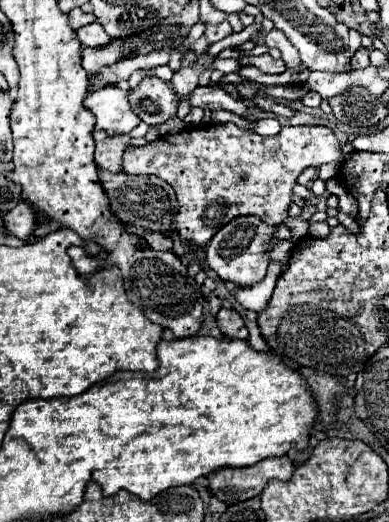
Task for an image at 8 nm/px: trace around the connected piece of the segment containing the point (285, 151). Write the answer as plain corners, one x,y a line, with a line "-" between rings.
207,124
183,128
183,132
173,138
157,138
143,146
129,146
123,154
123,172
165,178
165,182
173,186
179,200
179,214
173,220
173,228
181,238
191,240
193,246
203,246
221,226
241,214
255,214
269,224
283,224
287,208
293,202
293,186
301,170
339,160
341,144
327,126
285,126
275,136
261,136
241,130
235,124

